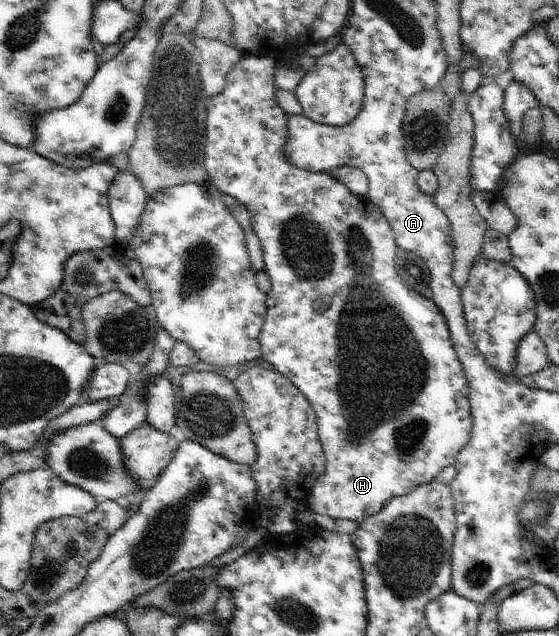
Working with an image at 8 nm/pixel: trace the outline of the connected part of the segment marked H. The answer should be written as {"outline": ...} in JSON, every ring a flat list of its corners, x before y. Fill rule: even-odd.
{"outline":[[269,55,242,57,227,74,223,93,206,101,204,164,209,173,210,184,216,187,219,193,227,193,235,197,251,213,251,227,253,233,259,238,263,250,264,270,272,281,271,291,267,294,266,320,260,335,261,363,287,377,311,401,317,413,318,438,322,445,326,466,325,473,319,477,315,482,315,487,309,493,308,507,313,512,331,517,331,519,357,521,383,511,383,507,391,499,411,493,420,485,435,480,447,466,454,465,457,454,464,445,467,445,473,429,473,415,471,415,469,401,471,387,467,381,465,369,454,349,450,329,443,312,430,296,419,295,417,291,407,287,397,273,395,251,398,245,393,237,392,227,381,213,381,209,369,201,368,196,359,197,351,193,345,185,335,181,328,172,297,169,287,161,283,145,287,143,288,114,275,100,276,65,276,60]]}

